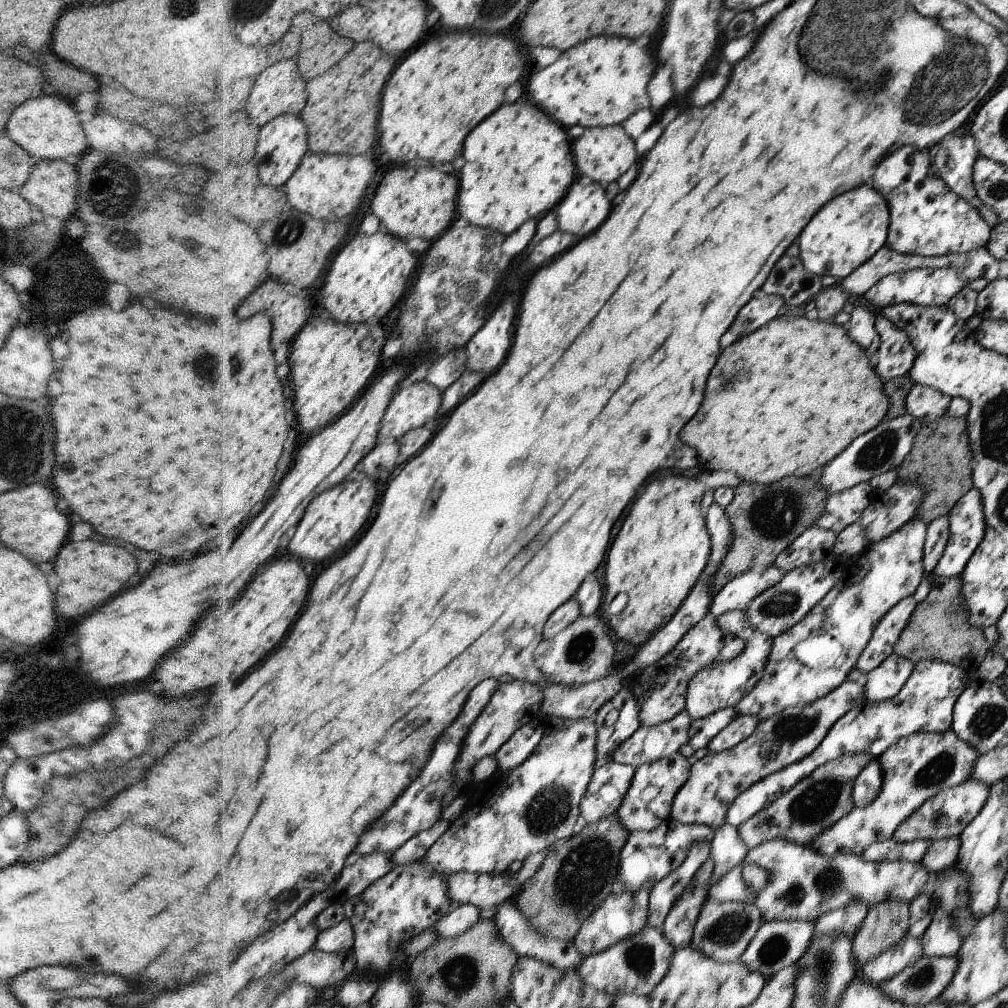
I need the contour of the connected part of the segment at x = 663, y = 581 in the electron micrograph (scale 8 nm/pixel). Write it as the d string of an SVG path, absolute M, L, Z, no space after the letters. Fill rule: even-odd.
M731 470L701 471L697 477L662 476L654 478L650 486L640 494L638 502L630 508L618 536L614 538L614 546L610 546L610 554L606 554L606 598L602 598L602 608L608 608L616 594L628 594L628 604L618 616L610 616L610 628L621 645L625 645L629 653L634 652L656 633L660 632L675 616L678 609L685 602L685 598L692 592L694 585L708 565L712 552L712 543L702 516L700 498L706 494L708 488L732 487L736 488L742 480ZM694 478L702 482L702 486L692 486Z

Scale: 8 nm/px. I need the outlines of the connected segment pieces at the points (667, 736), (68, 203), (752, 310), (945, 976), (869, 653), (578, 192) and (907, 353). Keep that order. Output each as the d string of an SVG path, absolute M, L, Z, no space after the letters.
M684 710L672 721L639 728L608 758L637 768L641 764L653 763L676 754L688 742L691 722L688 711Z
M40 160L31 170L31 175L26 184L21 188L21 198L38 208L41 218L55 216L60 220L68 220L78 210L76 195L78 194L77 167L66 163L66 161Z
M764 296L762 302L760 302L760 298L752 298L752 300L738 312L734 324L732 324L730 330L722 336L720 346L726 348L726 346L730 346L732 342L740 340L742 336L752 334L752 330L756 330L758 326L762 326L762 324L770 322L772 318L776 318L782 304L784 304L784 300L782 300L780 296Z
M958 953L947 957L923 956L916 965L910 965L890 981L878 985L884 995L907 1005L925 1005L939 1000L959 969Z
M913 596L908 597L885 614L882 622L875 627L871 641L855 666L856 669L860 669L862 673L869 673L894 655L893 648L904 627L910 622L916 605L916 599Z
M574 182L570 196L562 198L562 206L556 210L558 230L574 236L588 236L598 228L610 214L610 202L600 184Z
M880 313L875 318L875 327L881 336L876 372L884 382L906 375L915 359L915 348L907 334Z

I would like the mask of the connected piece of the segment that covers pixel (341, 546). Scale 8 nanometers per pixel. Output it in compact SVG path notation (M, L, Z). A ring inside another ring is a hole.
M368 480L362 482L344 482L342 486L329 490L317 498L302 520L302 526L298 528L298 534L292 542L292 554L300 556L302 560L322 562L330 556L336 556L338 552L350 548L368 528L368 522L374 514L374 508L378 504L378 490Z

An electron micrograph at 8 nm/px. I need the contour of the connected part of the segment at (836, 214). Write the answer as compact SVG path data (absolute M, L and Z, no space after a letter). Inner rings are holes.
M858 188L834 198L798 238L800 260L804 268L818 276L832 276L838 283L856 272L869 261L888 241L890 211L885 199L875 190Z

